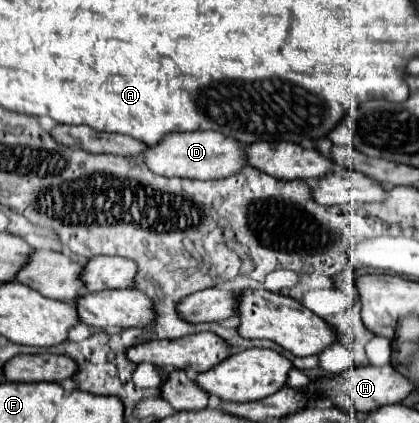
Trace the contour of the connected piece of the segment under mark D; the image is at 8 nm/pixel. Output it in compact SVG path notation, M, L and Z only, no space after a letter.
M168 132L156 146L148 146L142 152L144 164L162 176L178 178L196 178L196 180L214 180L226 178L246 166L244 146L236 140L222 136L220 132Z

